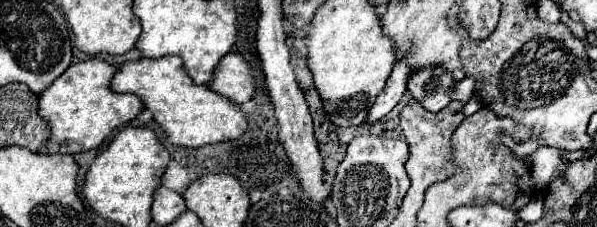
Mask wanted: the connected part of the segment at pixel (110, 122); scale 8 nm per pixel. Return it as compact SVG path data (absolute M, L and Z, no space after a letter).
M92 57L72 63L44 93L40 93L40 115L52 125L48 153L80 153L96 149L116 127L132 121L144 103L128 93L116 93L110 87L116 67Z

